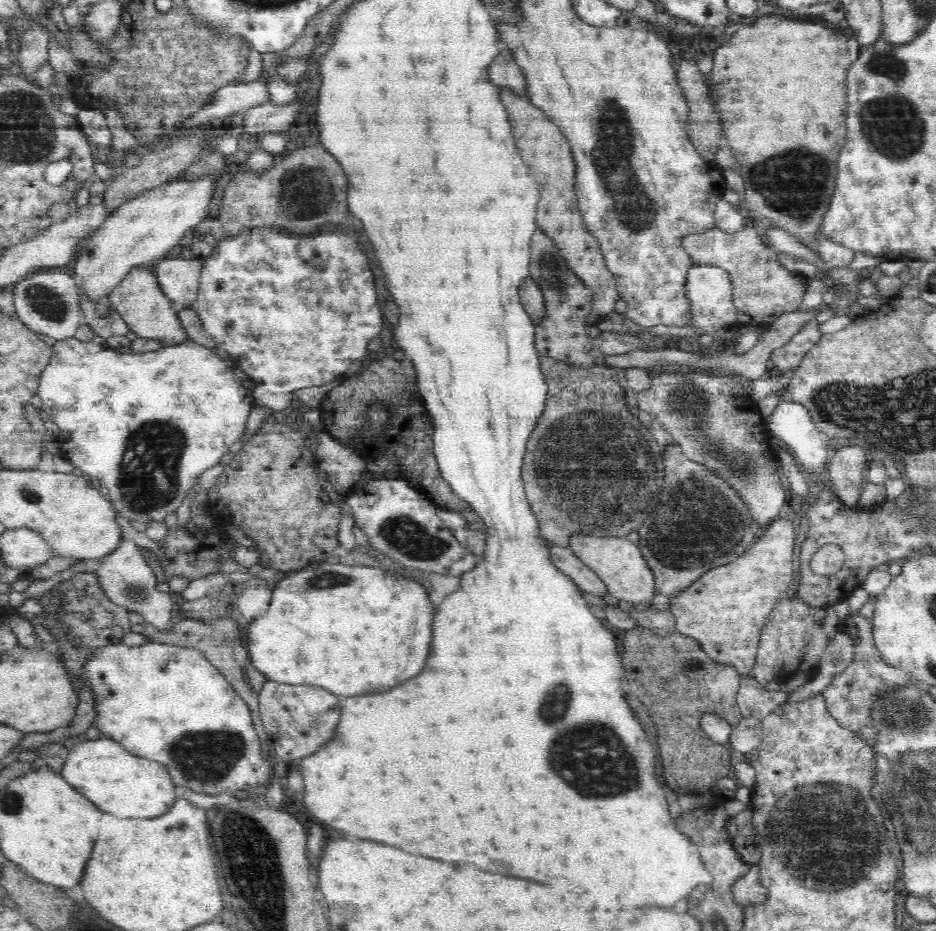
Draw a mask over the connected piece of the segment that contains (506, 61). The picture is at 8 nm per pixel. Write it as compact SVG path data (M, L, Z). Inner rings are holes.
M502 46L501 54L492 60L492 64L488 67L488 74L491 82L497 87L508 87L516 95L526 96L525 76L505 46Z

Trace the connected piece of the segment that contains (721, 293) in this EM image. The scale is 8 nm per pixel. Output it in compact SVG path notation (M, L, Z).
M694 265L689 268L685 280L685 293L692 314L688 325L693 325L700 332L714 334L720 329L741 327L745 321L733 305L733 287L729 280L729 272L712 265Z

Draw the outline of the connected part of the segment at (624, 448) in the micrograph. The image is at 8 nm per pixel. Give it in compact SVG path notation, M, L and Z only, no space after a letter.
M540 358L539 367L547 386L547 397L545 409L527 442L521 479L530 508L540 526L541 537L550 545L564 548L569 548L569 538L575 534L625 537L628 532L642 526L642 522L652 514L652 506L660 500L659 495L664 490L663 448L652 442L654 438L648 425L641 423L629 411L625 403L626 386L624 382L618 382L618 375L612 367L594 364L591 368L580 368L552 358Z

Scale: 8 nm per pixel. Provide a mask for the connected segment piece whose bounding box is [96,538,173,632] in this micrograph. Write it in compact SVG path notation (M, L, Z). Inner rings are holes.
M120 539L118 546L100 559L96 577L100 581L100 587L104 589L107 598L114 604L124 607L132 612L138 612L144 620L148 621L158 630L168 632L173 626L170 612L172 612L172 597L170 594L161 593L156 589L156 576L145 557L141 553L141 547L130 539Z

